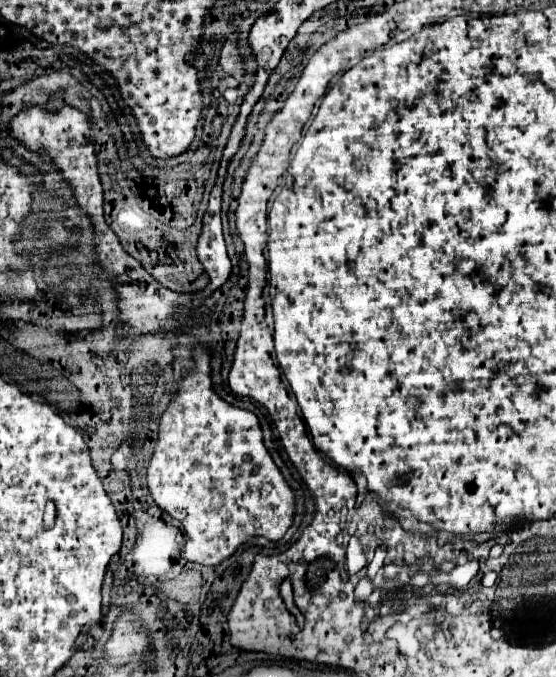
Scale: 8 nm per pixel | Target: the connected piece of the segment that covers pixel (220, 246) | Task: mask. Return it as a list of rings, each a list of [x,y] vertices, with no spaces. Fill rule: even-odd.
[[[219,172],[219,178],[211,191],[207,211],[203,215],[203,231],[197,241],[197,257],[199,261],[203,261],[209,275],[209,285],[201,293],[201,299],[219,289],[231,273],[231,261],[227,257],[221,221],[222,186],[225,177],[221,173]]]

